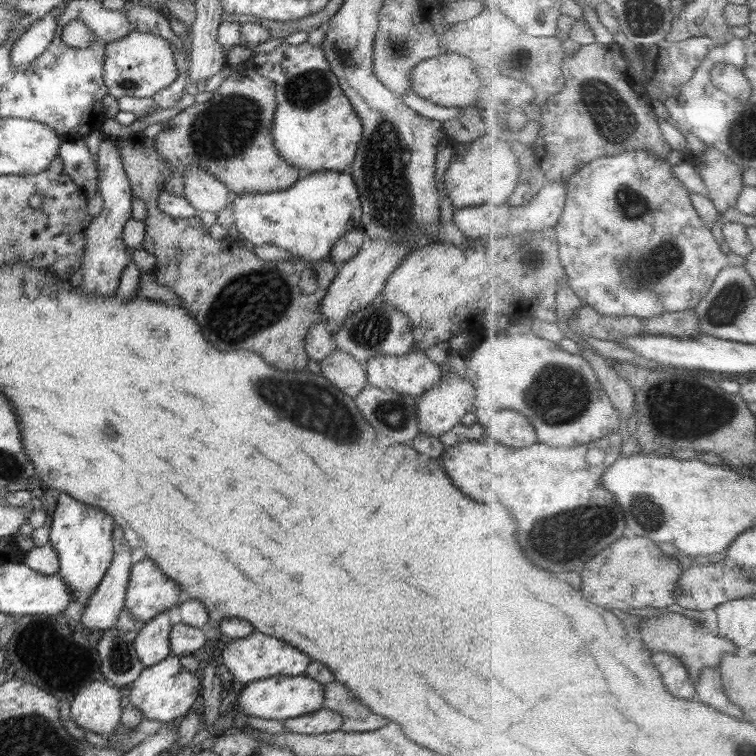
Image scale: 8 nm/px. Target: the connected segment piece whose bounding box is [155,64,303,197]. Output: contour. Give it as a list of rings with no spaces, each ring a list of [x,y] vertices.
[[[226,64],[221,75],[224,74],[224,81],[213,92],[213,97],[207,102],[206,106],[188,106],[179,114],[174,115],[171,122],[174,128],[160,131],[155,136],[155,148],[158,155],[172,166],[175,173],[183,174],[185,170],[197,166],[200,170],[212,174],[220,182],[223,182],[232,192],[238,196],[246,192],[270,193],[272,191],[286,190],[292,186],[303,173],[297,168],[288,164],[280,157],[280,153],[274,146],[271,137],[274,113],[277,105],[275,95],[275,85],[271,80],[264,78],[258,72],[248,72],[245,69],[238,69],[232,73],[231,67]]]

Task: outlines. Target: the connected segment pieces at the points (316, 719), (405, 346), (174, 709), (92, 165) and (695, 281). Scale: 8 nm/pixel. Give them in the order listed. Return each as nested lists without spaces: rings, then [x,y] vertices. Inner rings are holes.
[[[322,708],[296,718],[287,719],[284,722],[284,728],[288,733],[324,734],[340,730],[342,723],[340,714]]]
[[[377,298],[355,312],[344,324],[332,333],[337,350],[352,356],[360,363],[378,356],[404,357],[410,354],[415,346],[412,325],[408,316],[392,305],[380,302]]]
[[[171,654],[158,664],[144,667],[134,682],[120,689],[121,695],[126,696],[134,708],[143,712],[144,719],[167,723],[178,716],[182,718],[191,711],[198,698],[201,683],[196,673],[182,667],[179,656]]]
[[[83,139],[78,141],[64,141],[58,147],[58,157],[63,162],[63,172],[71,176],[86,195],[99,192],[99,174],[94,156],[90,154]]]
[[[629,151],[617,156],[603,157],[587,164],[582,170],[574,173],[569,182],[569,195],[567,207],[565,208],[562,220],[558,223],[561,252],[564,252],[563,263],[568,268],[569,284],[581,296],[588,307],[597,308],[602,314],[610,317],[636,316],[643,319],[650,319],[662,316],[666,313],[679,313],[695,309],[706,298],[713,289],[716,279],[727,266],[744,266],[748,258],[740,256],[733,251],[726,254],[720,248],[720,241],[714,236],[707,222],[700,216],[694,201],[692,200],[692,190],[688,188],[675,174],[676,166],[672,166],[666,159],[660,159],[660,155],[652,151]]]

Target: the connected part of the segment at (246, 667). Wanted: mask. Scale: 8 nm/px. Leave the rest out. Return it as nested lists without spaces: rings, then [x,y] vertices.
[[[252,631],[246,638],[232,639],[221,650],[222,662],[233,674],[238,682],[248,684],[270,677],[280,675],[300,676],[304,675],[311,658],[300,652],[295,646],[285,643],[279,638],[268,636],[260,632]]]

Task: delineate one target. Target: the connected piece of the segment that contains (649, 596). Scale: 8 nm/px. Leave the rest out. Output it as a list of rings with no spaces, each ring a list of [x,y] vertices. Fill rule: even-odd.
[[[631,533],[607,548],[596,562],[582,569],[584,582],[581,589],[592,602],[622,611],[646,606],[663,610],[677,602],[676,592],[685,570],[676,556],[666,554],[655,540]]]

